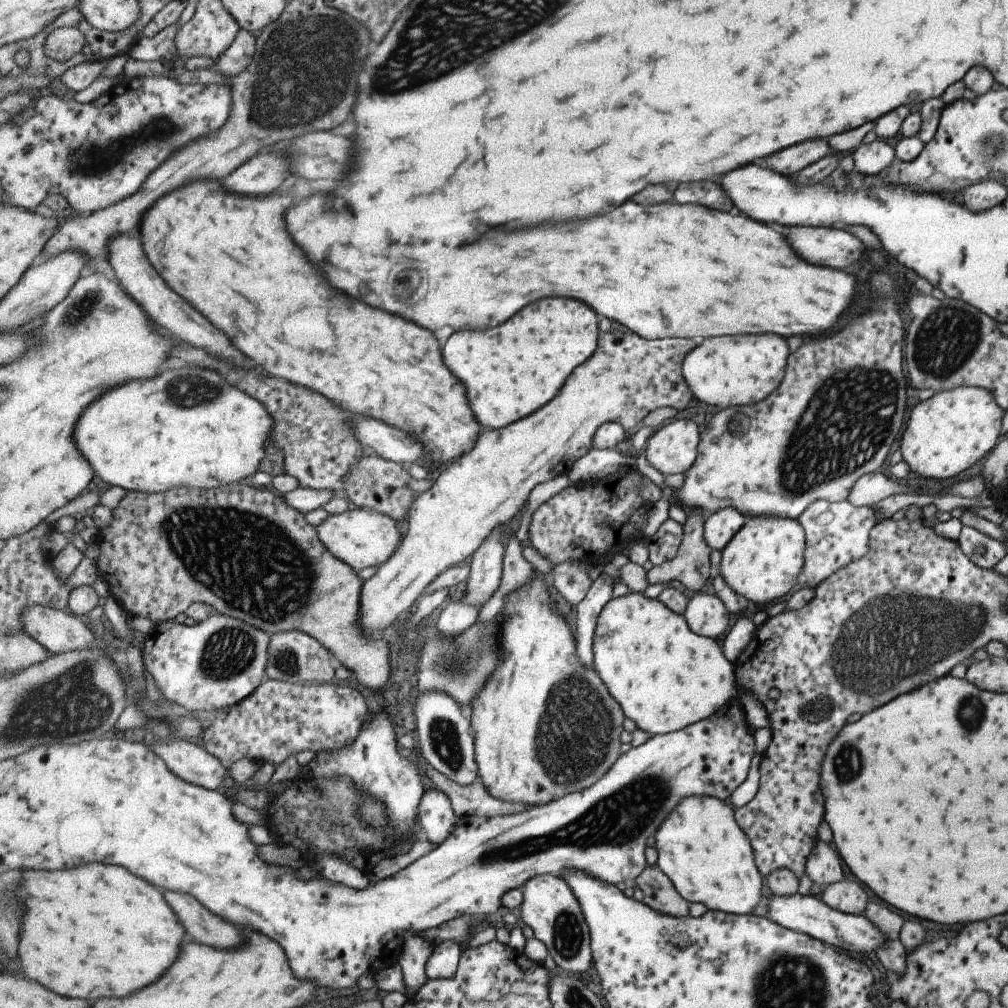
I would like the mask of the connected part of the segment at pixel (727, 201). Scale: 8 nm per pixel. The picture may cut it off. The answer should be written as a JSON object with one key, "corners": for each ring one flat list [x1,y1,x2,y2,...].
{"corners":[[715,182,681,184,675,192,675,200,681,202,681,204,689,204,689,202,691,204,703,204,703,206,709,206,709,208,725,210,725,212,733,210,733,200]]}

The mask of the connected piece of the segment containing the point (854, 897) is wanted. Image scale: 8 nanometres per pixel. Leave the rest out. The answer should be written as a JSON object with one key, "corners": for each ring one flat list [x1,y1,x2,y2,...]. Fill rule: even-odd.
{"corners":[[846,878,822,886,818,896,830,909,850,915,862,914,867,904,867,894,863,892,863,888]]}

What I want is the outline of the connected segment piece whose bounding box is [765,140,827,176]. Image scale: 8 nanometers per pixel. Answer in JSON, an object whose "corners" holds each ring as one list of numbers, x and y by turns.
{"corners":[[807,140,805,144,785,148,785,152,773,152,773,156,765,158,765,166,773,168,773,172,781,172,781,176,791,176,797,170,813,164,817,158,825,156,825,152,825,140]]}

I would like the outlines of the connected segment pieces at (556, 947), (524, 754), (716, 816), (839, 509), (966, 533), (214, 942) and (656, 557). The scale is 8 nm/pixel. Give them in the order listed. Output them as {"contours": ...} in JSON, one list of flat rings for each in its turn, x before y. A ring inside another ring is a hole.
{"contours":[[[539,875,524,887,524,903,520,910,522,925,530,927,542,941,557,966,563,971,585,972,591,968,592,936,579,899,563,877]],[[539,571,525,586,521,586,521,588,510,592,506,596,504,607,497,614,497,618,500,617,502,623,500,637,498,638,501,660,480,690,480,693,473,698,472,705,469,708,475,733,476,761,479,765,478,771,482,783,485,784,487,790,495,798,508,803,523,803,528,804,530,807,545,807,547,804,562,799,568,794,581,792,607,775,612,770,613,765,621,758,621,755,624,754,621,752,621,746,623,746,621,734,625,732,623,720,625,720,626,714,621,703,612,695,612,692,609,692,609,687,601,678,600,672,597,672,594,666,585,666,582,663,578,653,576,634,573,634,569,622,565,620,564,614,566,611,561,606,551,597,545,575]],[[689,795,669,814,655,834,658,859,655,863,690,902,701,902,711,911,746,915,761,898,761,876,756,869,747,833,735,820,736,812,720,798]],[[823,499,814,500,796,519,805,529,807,536,803,586,814,588,835,570,840,569,841,565,866,553,869,530,877,522,871,507,856,507,847,500,830,503]],[[963,522,956,543,961,552,980,569,990,569,1007,554,1007,546]],[[165,892,165,898,193,940,215,948,235,948,243,944,243,934,231,922,207,910,195,896]],[[668,518,646,542,650,562,656,567,674,559,679,554,683,542,684,525]]]}

